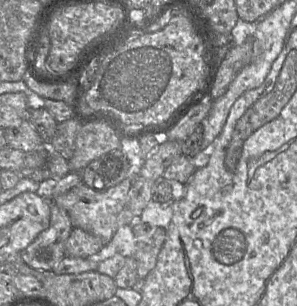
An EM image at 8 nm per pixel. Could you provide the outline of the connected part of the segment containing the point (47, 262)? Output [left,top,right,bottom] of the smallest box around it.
[20,202,73,270]

